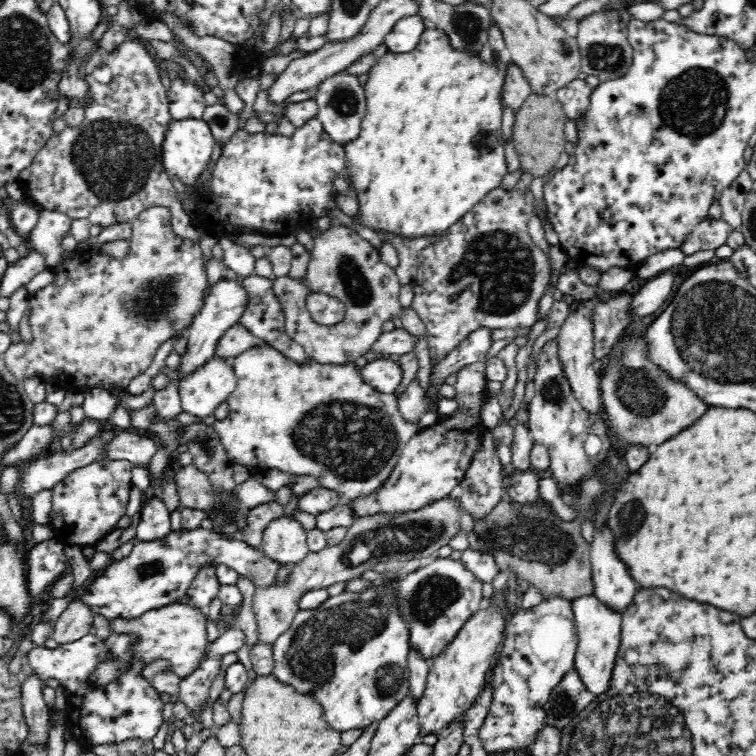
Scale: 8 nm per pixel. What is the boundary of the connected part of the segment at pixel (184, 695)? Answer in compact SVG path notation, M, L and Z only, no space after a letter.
M220 657L204 660L186 679L182 679L179 698L187 705L191 712L201 713L201 707L209 696L209 689L213 679L222 670L224 660Z

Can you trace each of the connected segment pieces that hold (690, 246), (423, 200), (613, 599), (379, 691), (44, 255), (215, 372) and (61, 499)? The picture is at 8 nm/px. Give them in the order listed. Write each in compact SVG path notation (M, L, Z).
M708 216L694 226L687 240L682 244L681 250L686 255L699 250L715 250L726 244L734 230L736 229L722 217L717 219Z
M431 27L425 29L420 37L420 42L418 46L412 50L412 52L408 52L406 54L396 54L396 53L384 53L376 64L369 70L368 80L365 83L366 89L366 100L367 100L367 112L366 116L362 119L362 124L358 133L358 136L355 136L352 140L347 140L343 144L344 154L346 158L346 165L344 165L344 174L348 180L348 194L354 199L356 198L356 204L358 204L358 214L356 216L352 216L352 220L350 220L350 224L354 224L354 226L362 226L362 228L369 228L370 230L378 233L378 235L382 235L383 239L386 239L389 244L393 244L393 241L414 241L421 239L440 239L440 236L445 236L448 232L454 227L454 224L457 224L459 220L464 217L472 208L475 208L491 191L494 191L496 188L502 186L502 182L504 182L504 178L509 174L509 165L506 161L506 155L503 147L503 140L501 139L502 129L501 129L501 114L500 104L498 104L498 100L500 100L500 90L503 83L504 76L504 63L501 67L498 67L498 72L494 72L496 70L496 66L494 63L490 62L490 64L484 64L477 56L472 56L471 54L466 54L465 52L452 52L453 48L450 48L449 40L447 36L443 32L439 30L434 30Z
M607 527L594 533L589 552L591 560L591 595L616 614L624 614L639 591L626 567L611 549L611 534Z
M384 590L351 595L342 592L328 597L314 609L299 610L290 626L273 643L272 673L279 682L290 686L300 696L310 696L322 708L326 724L334 732L362 730L381 722L408 695L410 656L408 629L398 616L390 594Z
M38 209L36 226L28 232L30 249L37 252L47 268L62 262L64 238L69 236L72 220L65 214Z
M215 357L179 384L181 411L196 418L212 416L237 386L231 363Z
M94 459L87 465L74 469L67 474L56 486L52 488L52 512L49 514L49 525L54 534L54 539L65 547L85 546L94 547L109 534L116 530L120 518L128 512L128 496L132 484L131 468L133 464L128 461L98 460Z

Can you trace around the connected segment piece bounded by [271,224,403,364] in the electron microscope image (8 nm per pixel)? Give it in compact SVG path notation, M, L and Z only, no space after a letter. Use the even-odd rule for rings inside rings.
M337 224L314 239L305 271L300 276L275 277L271 290L284 312L287 335L304 347L309 358L322 364L353 364L360 356L369 355L370 345L384 332L384 322L400 314L402 285L395 268L381 259L379 248L356 230ZM384 277L389 279L387 284L382 283ZM313 295L339 299L344 304L345 317L336 324L318 324L308 309Z

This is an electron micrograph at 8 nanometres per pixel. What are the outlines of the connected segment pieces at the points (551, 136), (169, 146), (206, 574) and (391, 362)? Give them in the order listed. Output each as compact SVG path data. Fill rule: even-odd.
M532 91L514 112L511 139L519 164L524 172L530 172L534 177L542 177L553 168L560 154L564 152L566 137L563 128L567 116L563 104L556 98L555 93L542 94Z
M190 117L170 124L163 144L163 160L171 176L186 184L206 170L214 136L206 120Z
M202 568L194 582L185 590L184 602L194 610L206 613L211 600L218 595L219 586L213 568Z
M393 357L382 359L371 358L359 369L362 382L372 390L391 394L404 378L404 371L400 363Z

